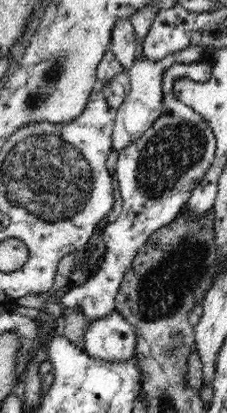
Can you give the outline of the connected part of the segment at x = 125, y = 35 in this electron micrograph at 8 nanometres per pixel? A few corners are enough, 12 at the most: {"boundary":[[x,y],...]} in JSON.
{"boundary":[[119,19],[110,51],[125,70],[140,57],[132,22]]}

